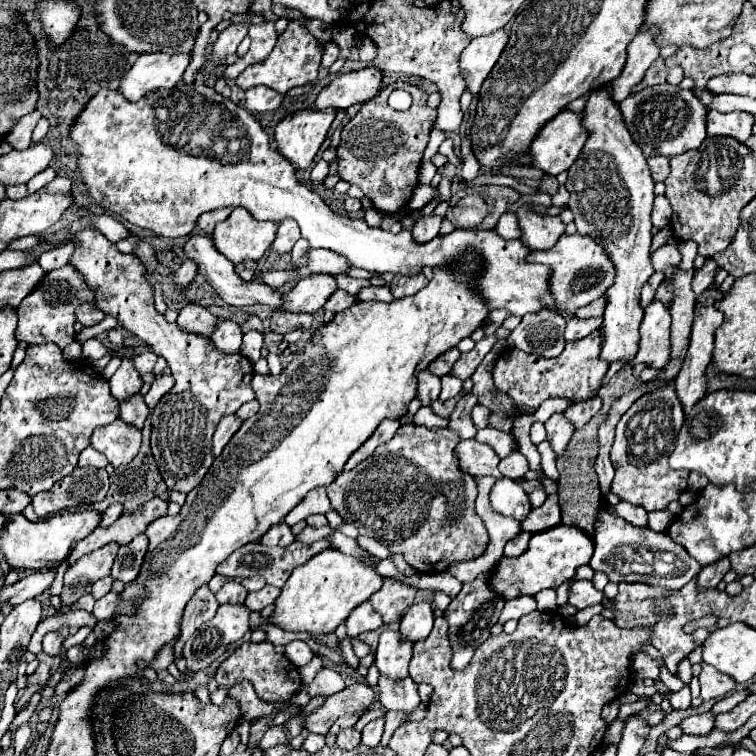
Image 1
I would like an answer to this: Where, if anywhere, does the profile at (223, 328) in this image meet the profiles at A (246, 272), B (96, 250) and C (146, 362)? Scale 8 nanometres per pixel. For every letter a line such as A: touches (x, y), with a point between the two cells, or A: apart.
A: apart
B: touches (221, 350)
C: apart

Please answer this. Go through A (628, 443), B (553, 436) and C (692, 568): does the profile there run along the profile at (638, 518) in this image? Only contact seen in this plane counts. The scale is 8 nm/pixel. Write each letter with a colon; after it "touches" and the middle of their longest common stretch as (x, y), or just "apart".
A: touches (635, 504)
B: apart
C: touches (624, 519)

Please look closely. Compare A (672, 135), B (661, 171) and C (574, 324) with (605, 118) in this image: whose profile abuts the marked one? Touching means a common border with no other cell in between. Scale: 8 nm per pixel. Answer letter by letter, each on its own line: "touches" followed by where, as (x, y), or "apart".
A: touches (630, 133)
B: touches (649, 170)
C: touches (602, 322)

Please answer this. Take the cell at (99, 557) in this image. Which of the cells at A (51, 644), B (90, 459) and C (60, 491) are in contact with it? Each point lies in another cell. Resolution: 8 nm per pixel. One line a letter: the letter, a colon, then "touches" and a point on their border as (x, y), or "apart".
A: apart
B: apart
C: apart

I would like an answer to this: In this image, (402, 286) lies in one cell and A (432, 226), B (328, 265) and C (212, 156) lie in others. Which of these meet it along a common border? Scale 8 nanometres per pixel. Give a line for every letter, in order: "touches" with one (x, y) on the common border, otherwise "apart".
A: apart
B: apart
C: touches (408, 275)

